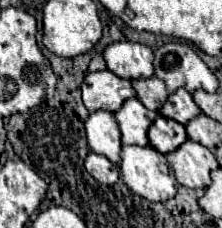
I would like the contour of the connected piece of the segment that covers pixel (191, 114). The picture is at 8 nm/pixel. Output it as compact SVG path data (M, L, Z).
M178 89L176 93L172 93L168 97L168 101L162 105L160 109L160 115L162 117L168 117L168 119L174 119L182 125L186 125L186 121L194 119L196 115L200 115L200 107L194 103L192 95L186 91L186 89Z

